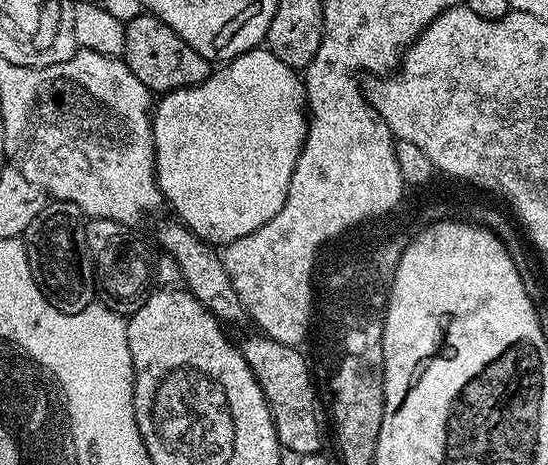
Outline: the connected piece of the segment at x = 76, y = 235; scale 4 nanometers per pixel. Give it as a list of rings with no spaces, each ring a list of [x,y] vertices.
[[[53,200],[46,204],[39,216],[35,216],[35,220],[31,220],[23,235],[31,276],[46,300],[59,308],[59,312],[83,312],[83,308],[95,300],[93,258],[85,239],[85,225],[86,219],[79,207]]]

